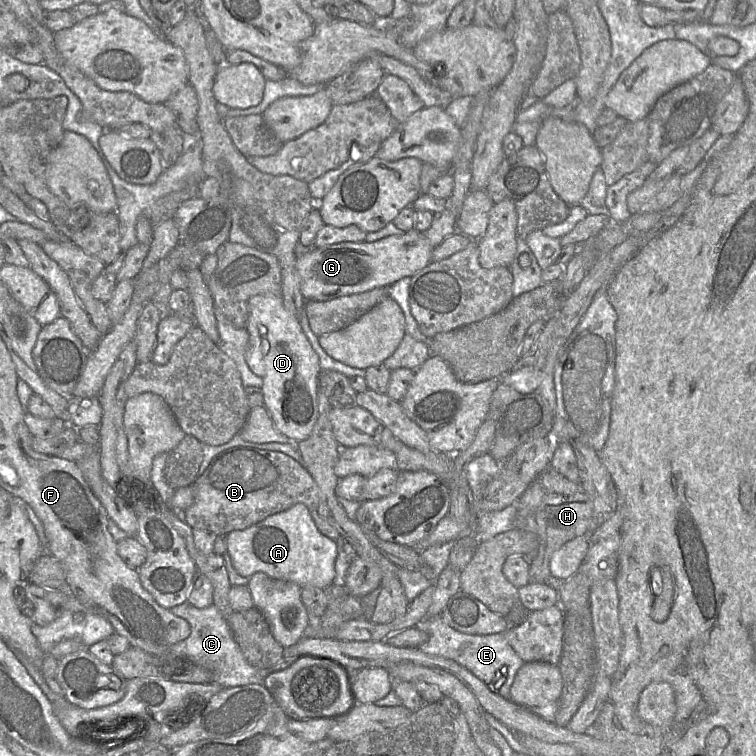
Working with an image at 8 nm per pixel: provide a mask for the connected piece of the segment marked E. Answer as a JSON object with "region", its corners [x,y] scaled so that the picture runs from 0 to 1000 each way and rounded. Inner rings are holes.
{"region":[[[583,815],[563,816],[549,829],[567,840],[566,847],[553,856],[556,860],[603,874],[636,898],[655,917],[656,911],[663,914],[669,905],[679,905],[684,888],[694,877],[672,852],[667,837],[647,840],[611,837],[595,829]],[[652,902],[656,902],[655,906]]]}

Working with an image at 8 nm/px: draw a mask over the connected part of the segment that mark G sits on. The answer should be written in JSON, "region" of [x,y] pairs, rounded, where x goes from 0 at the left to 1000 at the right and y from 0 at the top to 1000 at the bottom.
{"region":[[[550,303],[493,320],[450,320],[413,327],[392,344],[398,386],[405,398],[433,398],[500,380],[513,380],[534,366],[546,365],[569,349],[573,331],[574,327],[562,310]]]}

